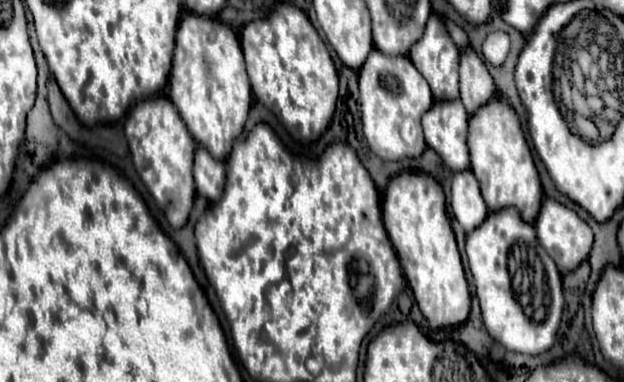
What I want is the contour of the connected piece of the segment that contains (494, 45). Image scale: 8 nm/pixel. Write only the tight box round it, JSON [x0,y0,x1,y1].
[483,33,509,65]

